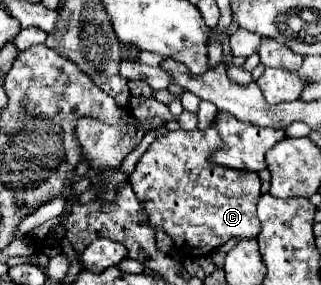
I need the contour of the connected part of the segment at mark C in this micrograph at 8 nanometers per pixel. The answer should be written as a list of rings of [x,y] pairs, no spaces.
[[[212,126],[190,132],[180,128],[156,138],[130,174],[132,190],[148,212],[148,224],[166,232],[182,256],[208,256],[230,238],[242,240],[260,232],[256,216],[260,178],[256,172],[240,172],[216,164],[212,156],[222,146]]]

